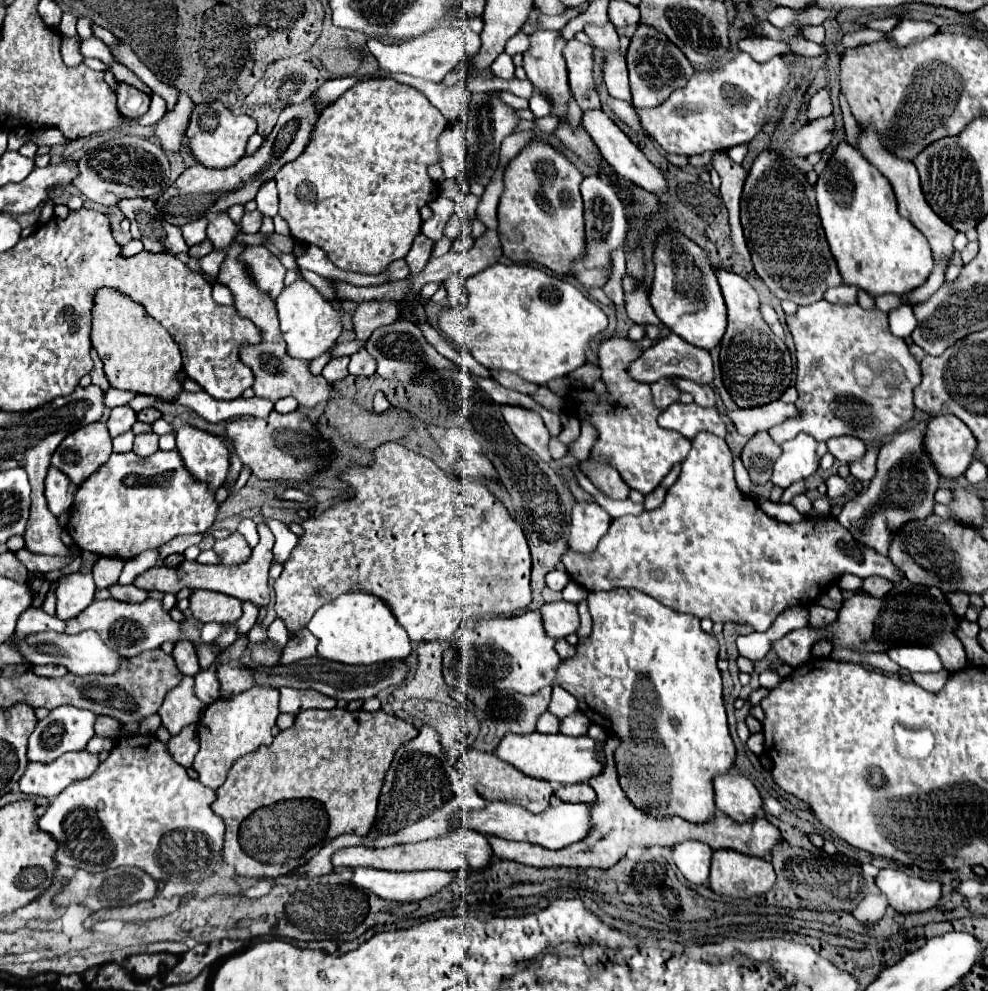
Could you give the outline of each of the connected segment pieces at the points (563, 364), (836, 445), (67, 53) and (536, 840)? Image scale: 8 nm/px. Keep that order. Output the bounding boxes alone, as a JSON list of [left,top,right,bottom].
[[437,263,607,385],[827,435,865,463],[61,37,83,63],[457,801,595,849]]

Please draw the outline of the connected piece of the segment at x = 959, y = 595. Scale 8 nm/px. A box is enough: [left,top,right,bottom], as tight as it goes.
[947,591,969,617]

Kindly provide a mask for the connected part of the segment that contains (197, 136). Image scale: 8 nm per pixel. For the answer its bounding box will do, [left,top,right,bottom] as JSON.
[187,101,257,169]

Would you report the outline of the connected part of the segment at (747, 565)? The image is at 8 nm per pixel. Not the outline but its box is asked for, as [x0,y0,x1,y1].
[561,433,905,631]

